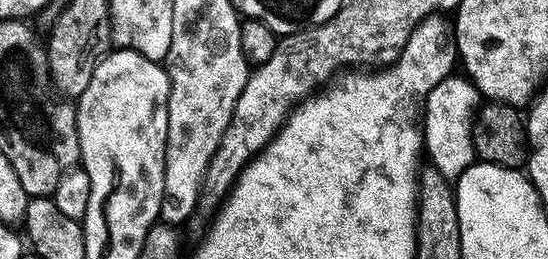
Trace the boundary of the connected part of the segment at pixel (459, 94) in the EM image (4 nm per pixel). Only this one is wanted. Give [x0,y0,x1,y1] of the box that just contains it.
[422,74,482,181]

